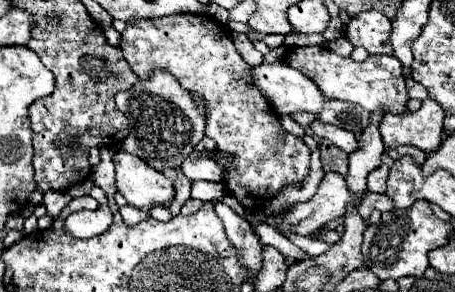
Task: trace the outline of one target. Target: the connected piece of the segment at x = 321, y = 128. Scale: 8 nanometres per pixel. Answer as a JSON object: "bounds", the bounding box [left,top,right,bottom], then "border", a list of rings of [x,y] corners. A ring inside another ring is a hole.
{"bounds":[312,121,358,153],"border":[[[314,121],[312,125],[312,131],[320,137],[320,139],[328,139],[328,141],[332,141],[336,147],[340,147],[342,151],[346,151],[346,153],[354,153],[354,151],[358,151],[358,141],[356,141],[356,137],[354,137],[354,133],[350,133],[350,131],[346,131],[346,129],[338,129],[338,127],[334,127],[334,125],[322,125],[322,123],[318,123],[318,121]]]}

